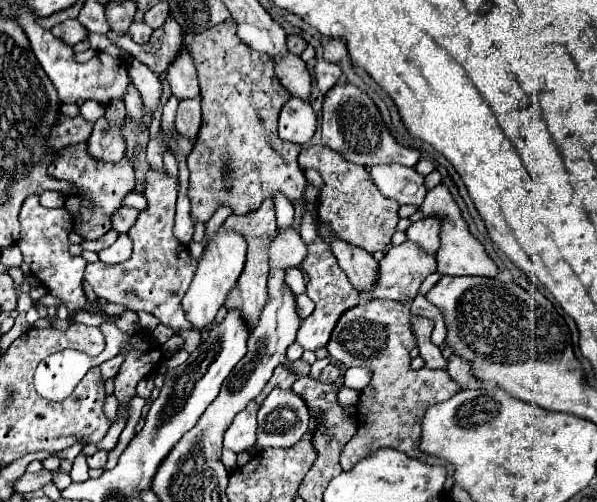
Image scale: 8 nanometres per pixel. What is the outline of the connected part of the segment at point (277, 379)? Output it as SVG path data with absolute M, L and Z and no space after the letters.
M278 366L278 370L272 374L272 378L268 380L268 384L264 386L262 394L266 396L266 394L268 394L268 392L272 392L276 386L278 386L278 388L282 388L282 390L288 390L288 388L294 384L294 380L296 380L296 376L294 376L294 374L288 374L282 366Z

